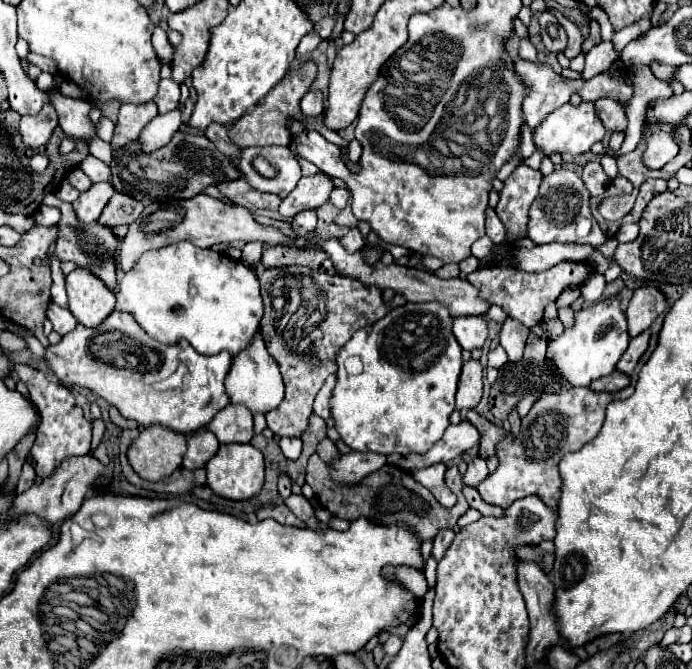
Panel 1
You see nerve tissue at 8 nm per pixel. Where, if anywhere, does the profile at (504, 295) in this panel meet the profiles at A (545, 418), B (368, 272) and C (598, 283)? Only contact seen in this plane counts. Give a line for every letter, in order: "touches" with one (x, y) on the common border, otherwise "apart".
A: apart
B: touches (479, 290)
C: touches (587, 279)

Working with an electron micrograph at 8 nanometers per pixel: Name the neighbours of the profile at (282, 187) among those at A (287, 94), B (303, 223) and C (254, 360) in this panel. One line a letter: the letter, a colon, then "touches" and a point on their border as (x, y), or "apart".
A: touches (264, 145)
B: apart
C: apart

